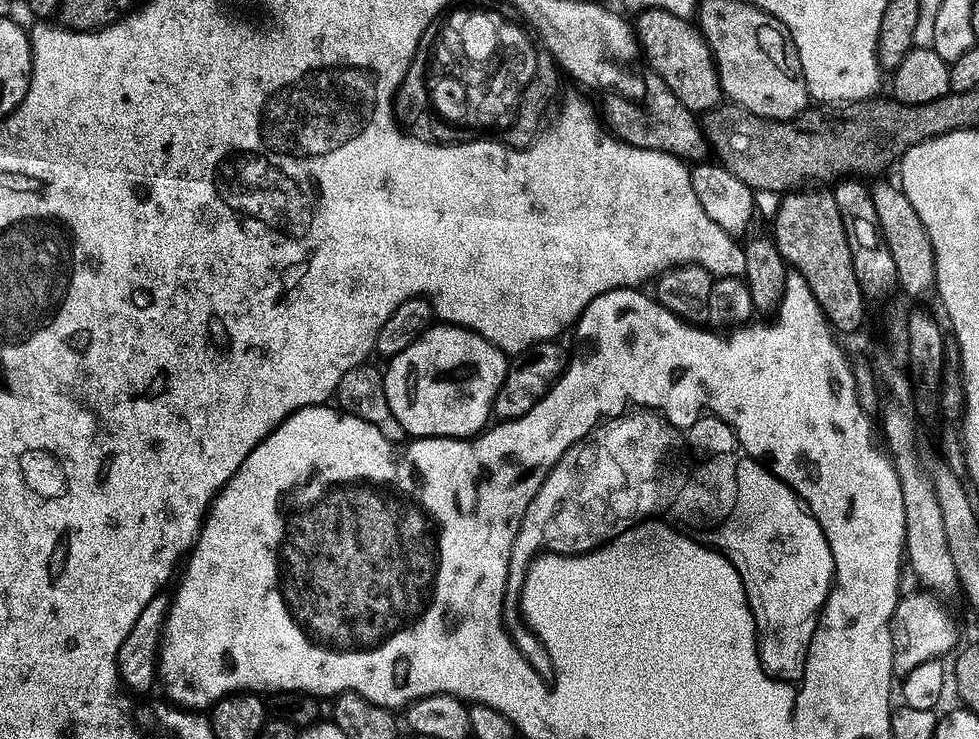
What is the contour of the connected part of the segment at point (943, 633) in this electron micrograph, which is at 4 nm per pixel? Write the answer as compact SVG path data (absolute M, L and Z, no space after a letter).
M927 590L917 591L913 596L905 595L892 615L892 670L900 678L914 674L914 670L918 670L918 666L926 666L926 662L943 661L948 655L951 657L960 640L960 628L951 610L939 600L941 597Z

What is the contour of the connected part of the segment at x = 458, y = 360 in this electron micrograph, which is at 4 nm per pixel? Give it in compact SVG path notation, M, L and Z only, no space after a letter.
M432 326L387 365L383 378L390 410L412 438L475 438L489 427L488 419L493 419L493 404L509 363L503 352L476 332Z

